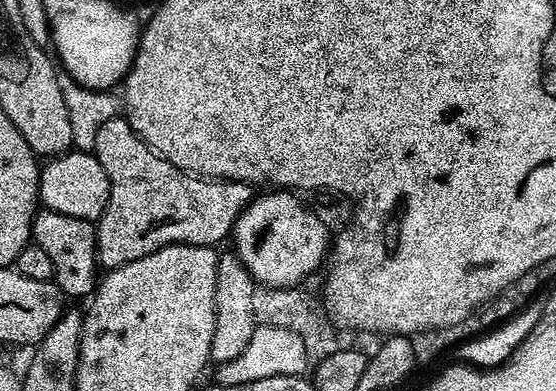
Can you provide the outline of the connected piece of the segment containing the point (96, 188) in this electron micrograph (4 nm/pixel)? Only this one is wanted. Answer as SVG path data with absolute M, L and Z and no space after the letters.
M68 150L61 156L48 159L42 165L39 173L39 199L42 207L48 212L69 214L73 218L81 218L82 220L90 220L92 222L98 221L99 216L109 202L110 189L111 183L105 174L105 166L101 166L99 159L91 152Z

